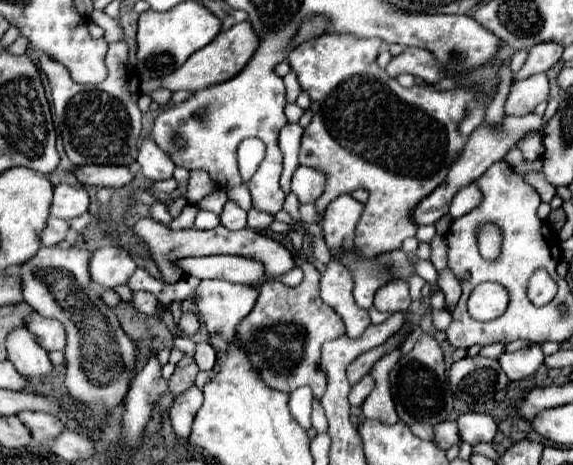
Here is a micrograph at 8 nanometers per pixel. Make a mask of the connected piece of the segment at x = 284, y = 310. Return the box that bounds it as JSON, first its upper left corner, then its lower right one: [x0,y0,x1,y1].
[236,262,344,398]

